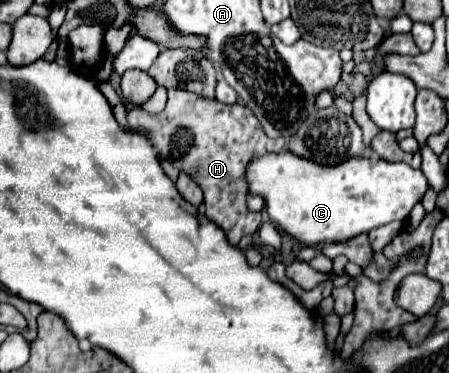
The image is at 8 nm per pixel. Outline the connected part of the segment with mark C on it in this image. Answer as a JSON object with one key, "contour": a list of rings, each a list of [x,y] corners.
{"contour":[[[269,152],[259,158],[251,158],[247,170],[249,194],[261,196],[269,220],[291,238],[299,240],[305,246],[325,246],[333,242],[347,242],[349,238],[369,232],[377,226],[389,224],[393,220],[405,220],[411,208],[421,200],[429,188],[427,178],[421,170],[413,170],[405,162],[385,162],[383,158],[349,158],[337,166],[317,166],[317,162],[305,162],[293,152]]]}

